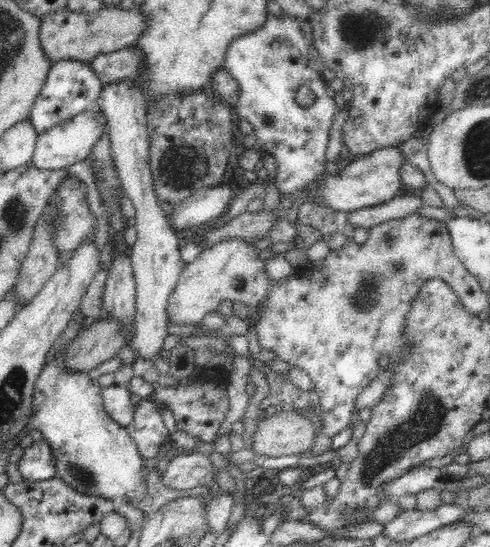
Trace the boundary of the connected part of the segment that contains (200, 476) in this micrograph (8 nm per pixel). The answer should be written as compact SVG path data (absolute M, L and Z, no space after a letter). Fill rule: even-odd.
M197 452L178 454L169 460L163 484L170 489L189 490L198 485L215 487L210 458Z

